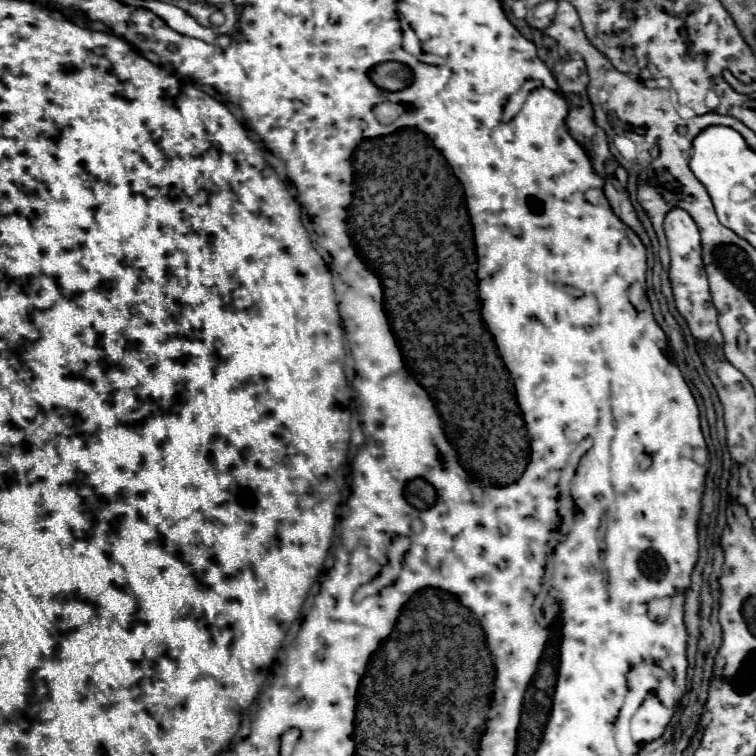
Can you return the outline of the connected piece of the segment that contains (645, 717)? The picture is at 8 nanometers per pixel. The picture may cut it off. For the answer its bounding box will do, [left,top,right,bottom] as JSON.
[631,695,675,743]

